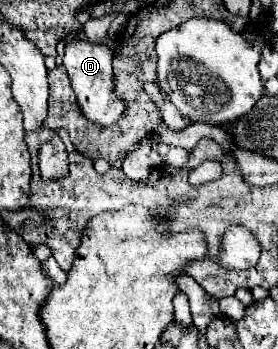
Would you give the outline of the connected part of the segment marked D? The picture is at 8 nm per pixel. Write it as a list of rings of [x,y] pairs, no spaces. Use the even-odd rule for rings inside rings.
[[[73,38],[71,42],[67,42],[65,46],[65,56],[63,56],[63,66],[69,74],[71,86],[77,94],[77,102],[81,106],[81,112],[85,114],[87,120],[95,122],[97,126],[109,126],[115,124],[123,110],[125,104],[123,100],[117,100],[113,96],[113,52],[109,46],[105,44],[95,44],[95,42],[87,42],[81,38]]]

